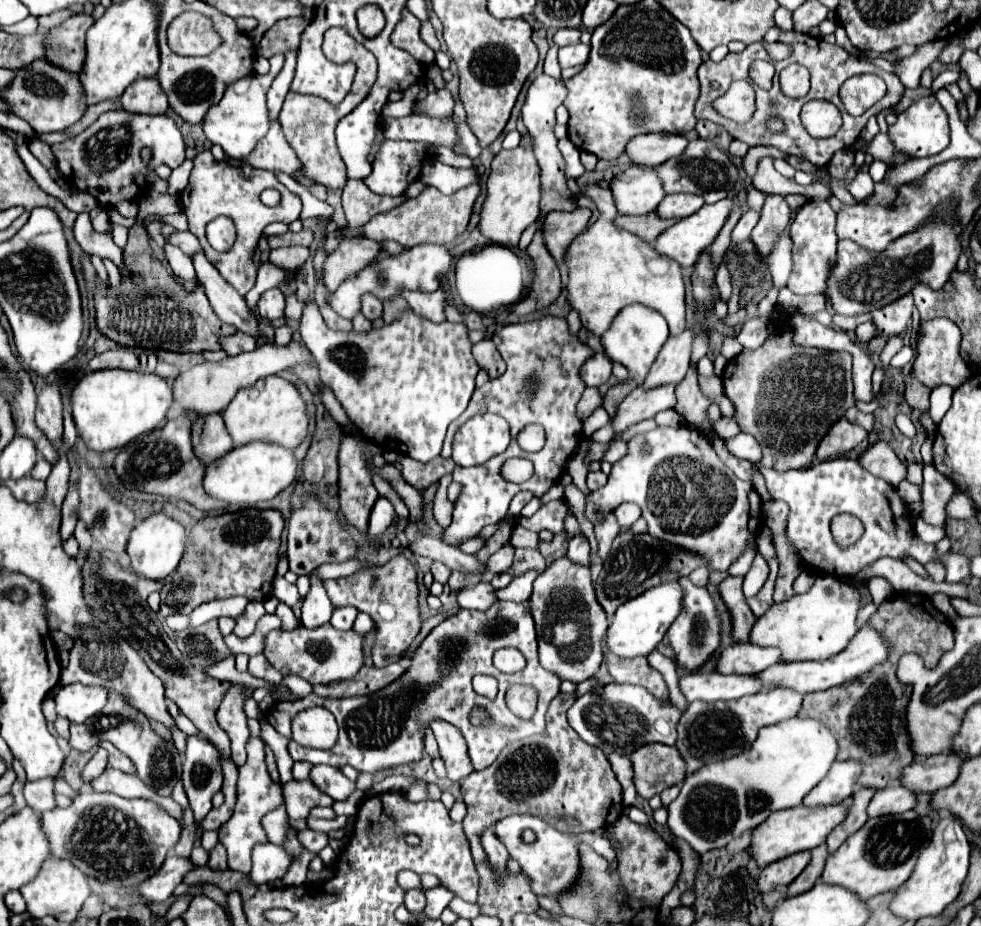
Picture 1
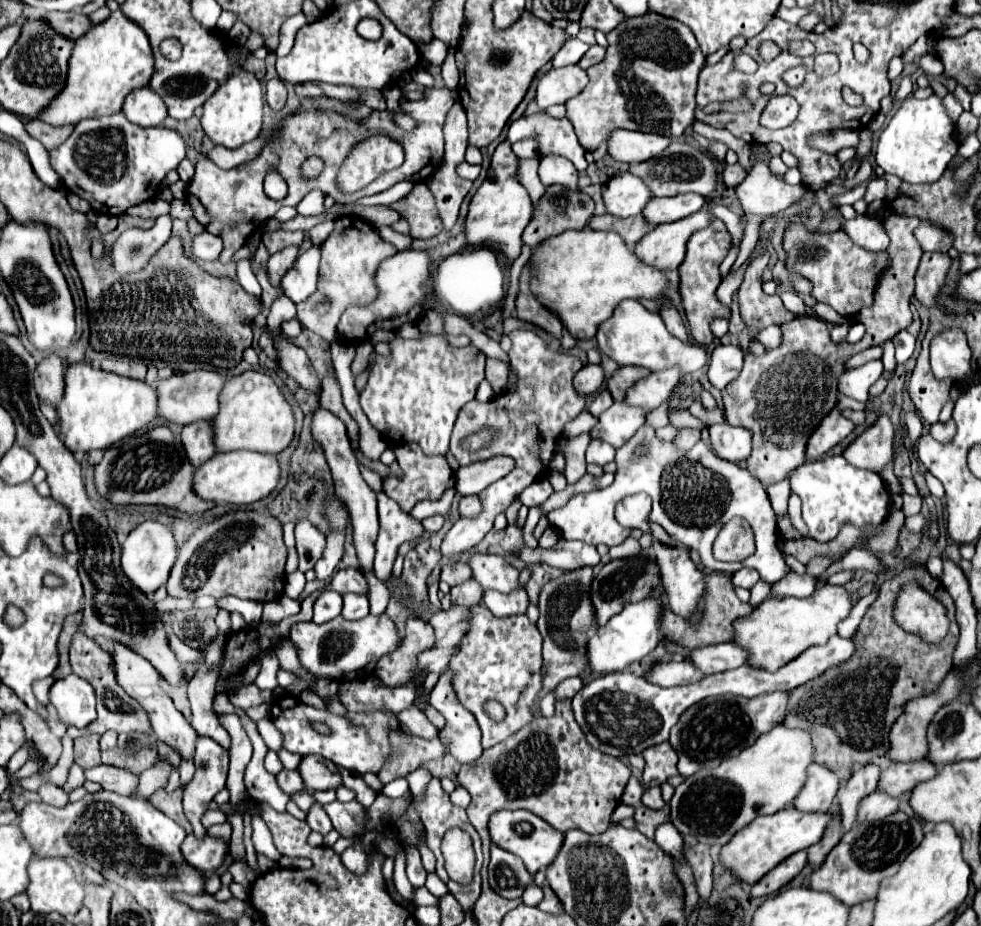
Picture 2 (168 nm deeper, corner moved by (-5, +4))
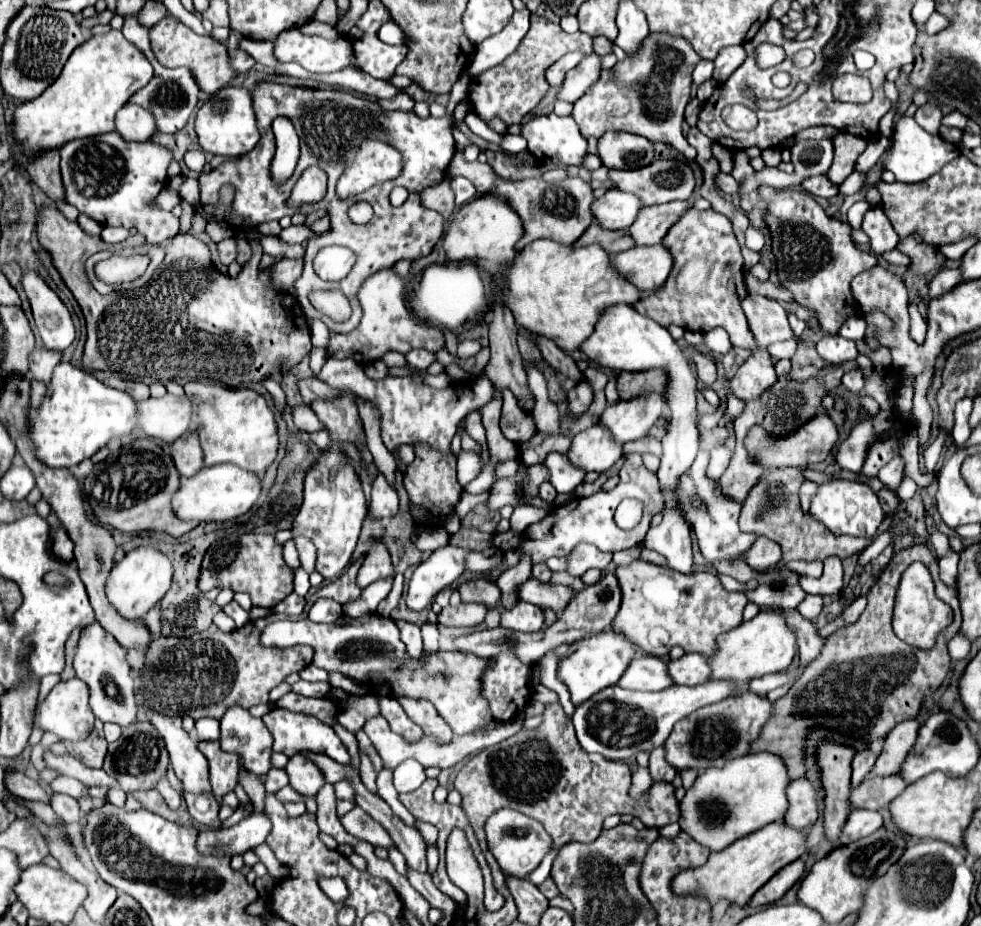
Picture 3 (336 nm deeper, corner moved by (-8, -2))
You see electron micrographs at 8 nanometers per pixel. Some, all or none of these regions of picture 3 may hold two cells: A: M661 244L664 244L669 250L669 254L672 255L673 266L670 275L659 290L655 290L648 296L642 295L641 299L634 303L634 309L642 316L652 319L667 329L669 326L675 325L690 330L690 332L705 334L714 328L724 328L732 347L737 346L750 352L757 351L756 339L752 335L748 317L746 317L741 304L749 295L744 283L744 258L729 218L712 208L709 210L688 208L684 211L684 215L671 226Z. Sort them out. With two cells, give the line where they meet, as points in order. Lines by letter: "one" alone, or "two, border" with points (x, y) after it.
A: one

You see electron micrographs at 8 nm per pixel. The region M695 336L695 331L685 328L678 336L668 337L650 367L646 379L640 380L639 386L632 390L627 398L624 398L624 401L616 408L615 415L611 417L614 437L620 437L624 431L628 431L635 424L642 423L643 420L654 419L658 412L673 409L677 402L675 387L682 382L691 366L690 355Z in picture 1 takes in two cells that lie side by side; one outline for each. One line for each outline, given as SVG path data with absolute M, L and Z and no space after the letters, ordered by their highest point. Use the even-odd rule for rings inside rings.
M686 328L678 336L669 336L646 379L640 380L641 388L648 391L665 385L676 387L680 384L691 366L690 355L695 336L695 331Z
M639 384L627 398L624 398L616 408L615 415L611 417L614 437L620 437L624 431L642 423L643 420L654 419L658 412L673 409L676 402L673 385L645 391Z

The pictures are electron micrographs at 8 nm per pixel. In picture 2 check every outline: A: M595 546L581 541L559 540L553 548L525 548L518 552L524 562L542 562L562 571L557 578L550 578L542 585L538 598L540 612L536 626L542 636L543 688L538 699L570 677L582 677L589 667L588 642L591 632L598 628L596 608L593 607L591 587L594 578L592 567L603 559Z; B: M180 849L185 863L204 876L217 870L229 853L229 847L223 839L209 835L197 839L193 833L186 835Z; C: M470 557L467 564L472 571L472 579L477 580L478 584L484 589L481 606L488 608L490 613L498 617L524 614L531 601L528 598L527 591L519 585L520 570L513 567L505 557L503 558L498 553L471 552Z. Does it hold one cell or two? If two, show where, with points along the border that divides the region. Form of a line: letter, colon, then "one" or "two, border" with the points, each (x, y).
A: two, border (591, 567), (584, 566), (562, 571)
B: one
C: two, border (521, 586), (507, 592), (491, 588), (484, 589)

